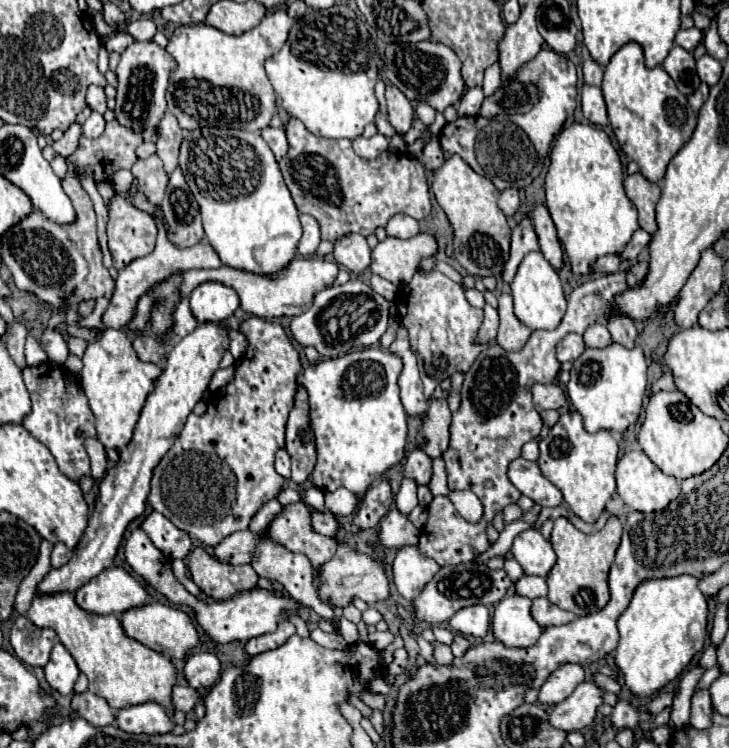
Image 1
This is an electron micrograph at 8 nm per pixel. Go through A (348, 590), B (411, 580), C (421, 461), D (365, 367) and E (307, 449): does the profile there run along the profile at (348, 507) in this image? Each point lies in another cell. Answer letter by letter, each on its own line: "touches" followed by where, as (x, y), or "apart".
A: apart
B: apart
C: apart
D: touches (346, 488)
E: apart

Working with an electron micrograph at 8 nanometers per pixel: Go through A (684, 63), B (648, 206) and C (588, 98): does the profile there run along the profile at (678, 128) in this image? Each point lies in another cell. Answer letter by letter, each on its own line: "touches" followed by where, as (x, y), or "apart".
A: touches (674, 81)
B: touches (648, 179)
C: touches (605, 104)

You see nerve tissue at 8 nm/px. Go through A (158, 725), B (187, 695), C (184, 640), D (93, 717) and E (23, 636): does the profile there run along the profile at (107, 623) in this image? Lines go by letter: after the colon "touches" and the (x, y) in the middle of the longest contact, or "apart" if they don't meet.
A: touches (144, 703)
B: touches (170, 697)
C: touches (142, 643)
D: touches (104, 698)
E: touches (41, 627)

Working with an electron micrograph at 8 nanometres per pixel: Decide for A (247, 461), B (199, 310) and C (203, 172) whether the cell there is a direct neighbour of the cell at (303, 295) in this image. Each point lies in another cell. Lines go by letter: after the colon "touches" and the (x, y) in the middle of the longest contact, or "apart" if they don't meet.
A: touches (262, 317)
B: touches (221, 283)
C: touches (255, 272)

